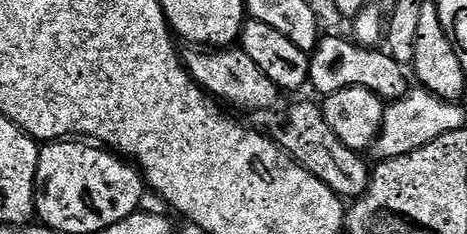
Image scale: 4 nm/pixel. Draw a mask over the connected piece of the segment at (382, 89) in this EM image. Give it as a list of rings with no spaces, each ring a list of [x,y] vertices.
[[[329,34],[322,35],[321,39],[317,41],[316,50],[311,53],[309,58],[309,84],[315,91],[321,92],[322,97],[335,94],[344,88],[366,88],[374,92],[381,101],[392,102],[399,99],[400,96],[404,96],[411,87],[410,77],[407,72],[407,77],[405,77],[405,72],[406,69],[402,64],[395,62],[395,58],[391,58],[388,51],[377,46],[362,46],[352,39],[344,40],[341,36],[329,36]]]

